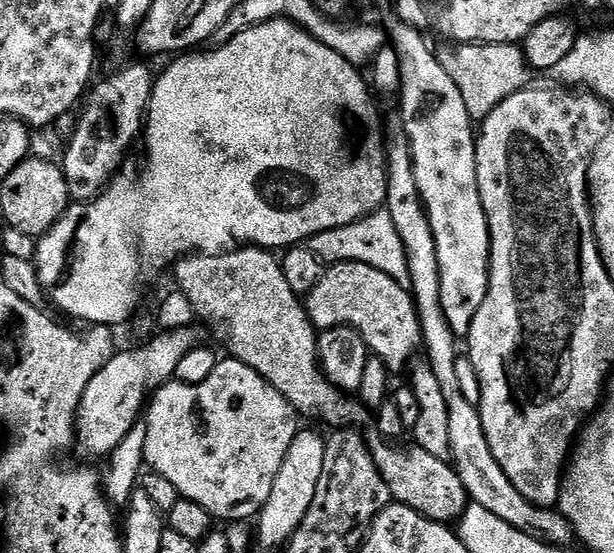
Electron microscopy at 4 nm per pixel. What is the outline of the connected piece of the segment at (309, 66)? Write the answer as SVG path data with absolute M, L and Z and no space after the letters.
M278 18L267 20L262 24L253 25L251 28L244 29L243 32L237 33L231 41L211 48L212 52L203 52L207 50L199 50L194 54L179 54L174 57L175 60L163 73L154 77L151 86L151 101L147 104L147 114L145 117L145 140L147 136L147 165L143 168L143 173L140 176L123 176L119 174L112 179L111 183L95 197L94 200L86 202L72 203L60 220L54 224L43 236L38 237L37 244L39 249L33 255L33 263L39 281L43 287L46 299L51 300L64 312L67 316L72 316L75 320L84 320L84 325L87 326L116 326L115 324L123 324L135 312L135 307L139 304L139 287L142 284L150 282L154 276L159 276L163 271L170 269L175 261L195 253L199 254L214 254L217 252L229 252L236 246L251 245L257 248L266 248L268 250L287 250L292 246L302 245L304 242L309 242L317 234L321 234L325 230L333 230L341 226L349 226L353 222L357 222L362 216L368 216L371 212L378 212L386 205L387 202L387 150L385 147L385 136L381 131L381 116L375 113L375 104L371 101L373 97L372 89L369 87L368 81L365 79L358 67L349 62L345 62L345 58L341 58L341 54L337 54L337 50L329 50L329 46L325 46L321 42L317 42L317 38L313 37L307 31L304 31L295 23L292 23L286 18Z

